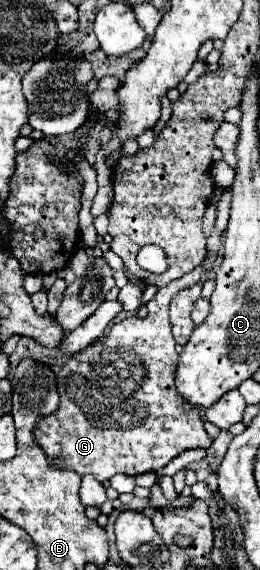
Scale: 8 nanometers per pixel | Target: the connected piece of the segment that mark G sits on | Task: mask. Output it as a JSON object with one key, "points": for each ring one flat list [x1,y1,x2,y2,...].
{"points":[[195,268,195,272,189,272,187,276,181,276,159,288,157,294,147,302,147,318,131,316,119,324,113,324,103,336,99,336,97,342,65,362,65,366,57,374,59,408,49,416,39,418,33,432,33,438,39,442,47,458,51,458,51,466,73,470,79,476,91,474,99,482,105,482,115,474,137,476,145,472,155,472,185,450,207,450,211,446,211,438,207,436,201,422,201,412,197,408,187,408,183,404,183,398,175,392,175,368,179,354,175,352,175,340,169,324,171,298,179,290,197,284,199,276,201,268]]}

